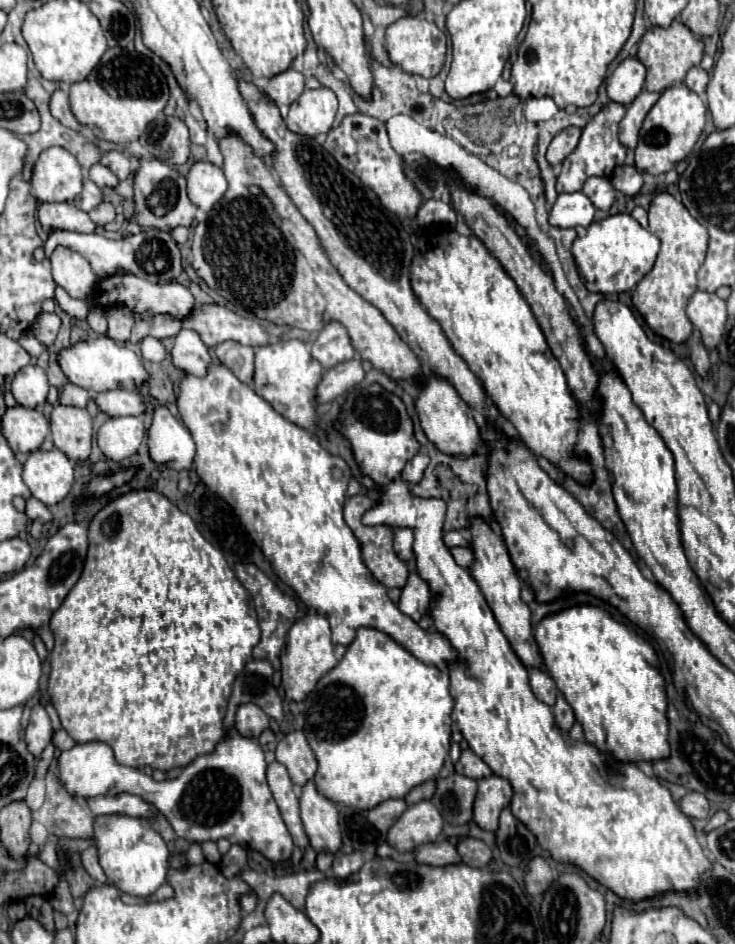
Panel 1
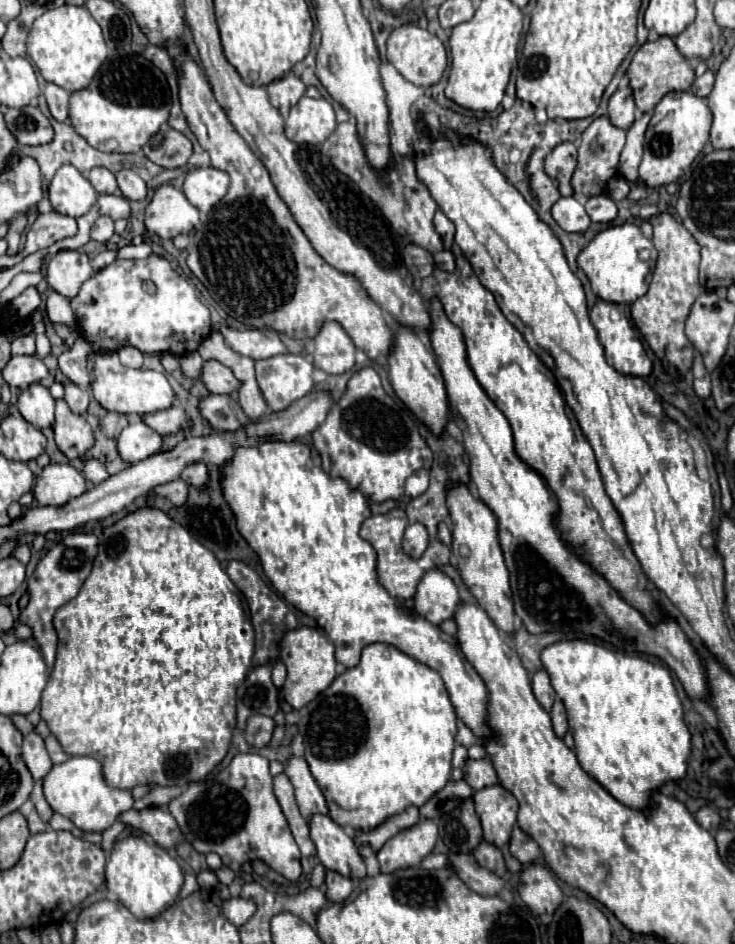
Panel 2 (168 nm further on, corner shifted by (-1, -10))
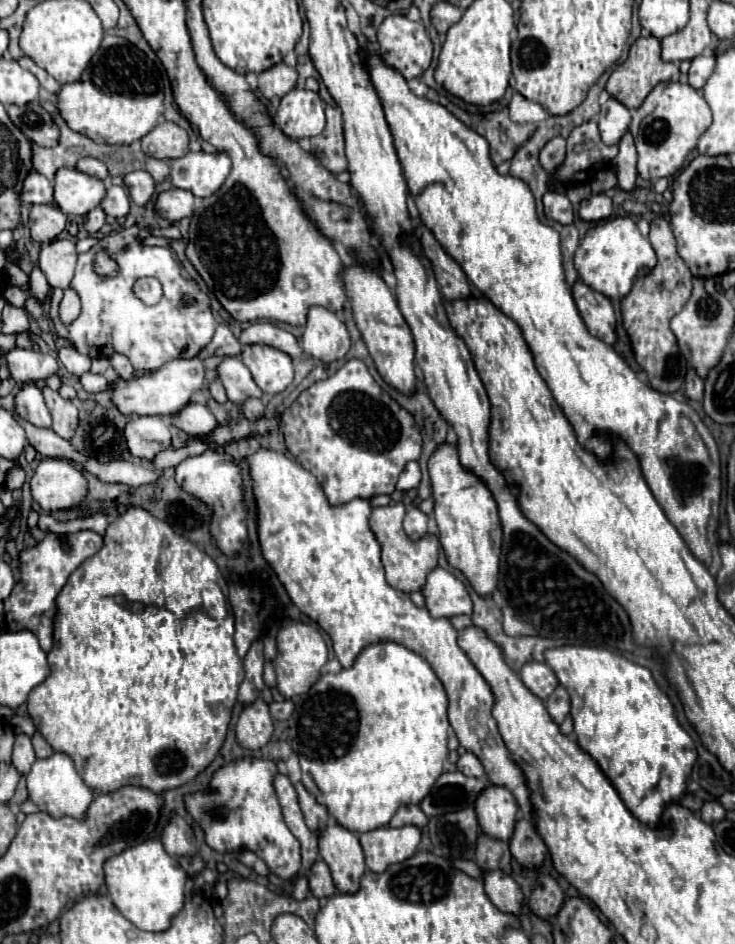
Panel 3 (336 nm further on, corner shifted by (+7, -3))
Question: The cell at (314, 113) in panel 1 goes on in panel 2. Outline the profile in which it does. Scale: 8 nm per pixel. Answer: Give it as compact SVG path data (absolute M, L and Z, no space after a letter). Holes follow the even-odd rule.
M303 96L293 108L291 108L291 114L287 118L287 124L285 124L285 134L289 140L297 142L297 144L321 144L325 142L333 130L337 128L337 122L335 122L335 112L333 112L333 106L325 100L325 98L309 98L309 96Z

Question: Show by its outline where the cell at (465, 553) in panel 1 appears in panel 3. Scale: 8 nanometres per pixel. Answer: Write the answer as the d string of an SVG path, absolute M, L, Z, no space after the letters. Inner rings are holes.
M391 503L385 507L375 507L369 523L371 523L371 529L373 529L377 541L381 543L381 549L383 549L381 557L383 557L383 565L385 565L385 573L387 573L387 583L403 593L413 593L413 591L421 591L425 587L427 573L437 567L439 539L435 535L427 533L415 545L415 541L411 541L401 527L403 515L405 515L405 505Z

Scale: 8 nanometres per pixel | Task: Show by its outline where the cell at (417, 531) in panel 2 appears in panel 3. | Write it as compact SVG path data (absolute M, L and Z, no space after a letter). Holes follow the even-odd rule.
M411 505L407 509L403 529L405 533L409 533L409 537L413 537L413 541L417 541L417 537L423 537L427 533L427 521L429 517L417 505Z

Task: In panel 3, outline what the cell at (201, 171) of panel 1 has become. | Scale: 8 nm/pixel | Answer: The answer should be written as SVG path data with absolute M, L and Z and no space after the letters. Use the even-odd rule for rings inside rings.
M205 151L187 153L185 157L175 159L171 163L171 183L173 187L191 191L195 197L209 197L225 183L229 171L231 171L231 159L225 153L205 153Z

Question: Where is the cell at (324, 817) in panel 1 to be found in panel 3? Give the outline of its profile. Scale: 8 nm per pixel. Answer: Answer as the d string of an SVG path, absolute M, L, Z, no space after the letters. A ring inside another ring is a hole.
M341 825L325 827L319 835L319 855L329 865L339 893L357 893L359 891L359 881L361 881L361 875L365 873L365 855L363 855L357 835L353 835L349 829L345 829Z

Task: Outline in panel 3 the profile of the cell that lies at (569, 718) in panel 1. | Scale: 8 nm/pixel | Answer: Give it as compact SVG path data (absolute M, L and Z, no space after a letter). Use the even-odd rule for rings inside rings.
M559 685L559 687L551 693L551 697L547 699L545 707L549 709L553 721L563 723L563 719L569 715L569 693L565 691L565 687Z

